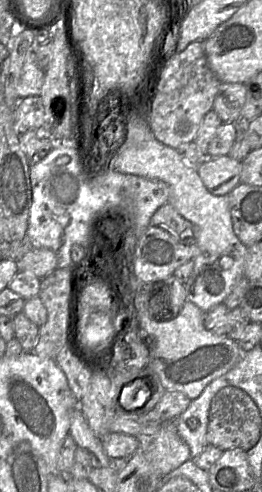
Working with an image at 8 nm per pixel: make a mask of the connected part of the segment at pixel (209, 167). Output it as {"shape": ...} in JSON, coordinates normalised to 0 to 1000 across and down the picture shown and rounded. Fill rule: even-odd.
{"shape":[[[798,317],[752,341],[752,350],[802,392],[847,398],[920,372],[924,327],[863,317]]]}

